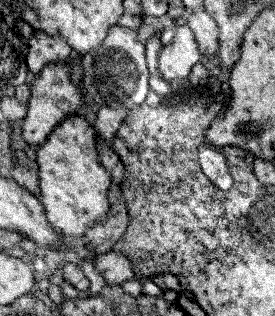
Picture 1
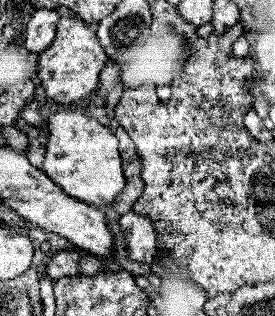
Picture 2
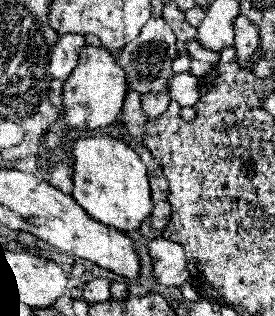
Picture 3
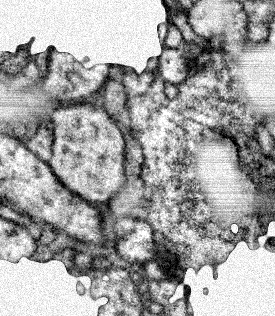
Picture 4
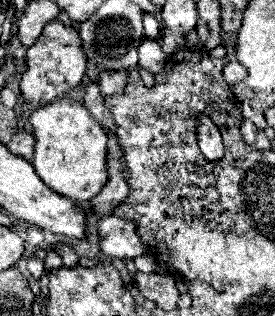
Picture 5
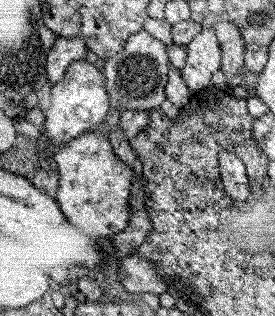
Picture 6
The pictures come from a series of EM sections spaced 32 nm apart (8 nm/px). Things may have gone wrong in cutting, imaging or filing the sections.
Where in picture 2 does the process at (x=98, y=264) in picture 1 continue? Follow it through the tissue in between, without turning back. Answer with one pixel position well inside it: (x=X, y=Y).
(x=140, y=236)

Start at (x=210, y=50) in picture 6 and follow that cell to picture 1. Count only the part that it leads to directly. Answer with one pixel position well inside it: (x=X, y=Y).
(x=175, y=60)

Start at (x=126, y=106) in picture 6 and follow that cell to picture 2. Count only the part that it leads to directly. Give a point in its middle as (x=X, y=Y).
(x=123, y=35)

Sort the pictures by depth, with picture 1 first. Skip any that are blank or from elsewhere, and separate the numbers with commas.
1, 6, 5, 4, 3, 2

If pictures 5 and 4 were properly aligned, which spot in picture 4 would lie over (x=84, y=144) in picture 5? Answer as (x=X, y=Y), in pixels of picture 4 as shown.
(x=100, y=146)

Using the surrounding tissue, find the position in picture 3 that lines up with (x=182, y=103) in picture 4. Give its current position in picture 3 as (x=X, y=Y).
(x=197, y=122)

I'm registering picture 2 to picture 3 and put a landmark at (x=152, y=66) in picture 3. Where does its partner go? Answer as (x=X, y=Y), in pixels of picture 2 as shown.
(x=127, y=42)

